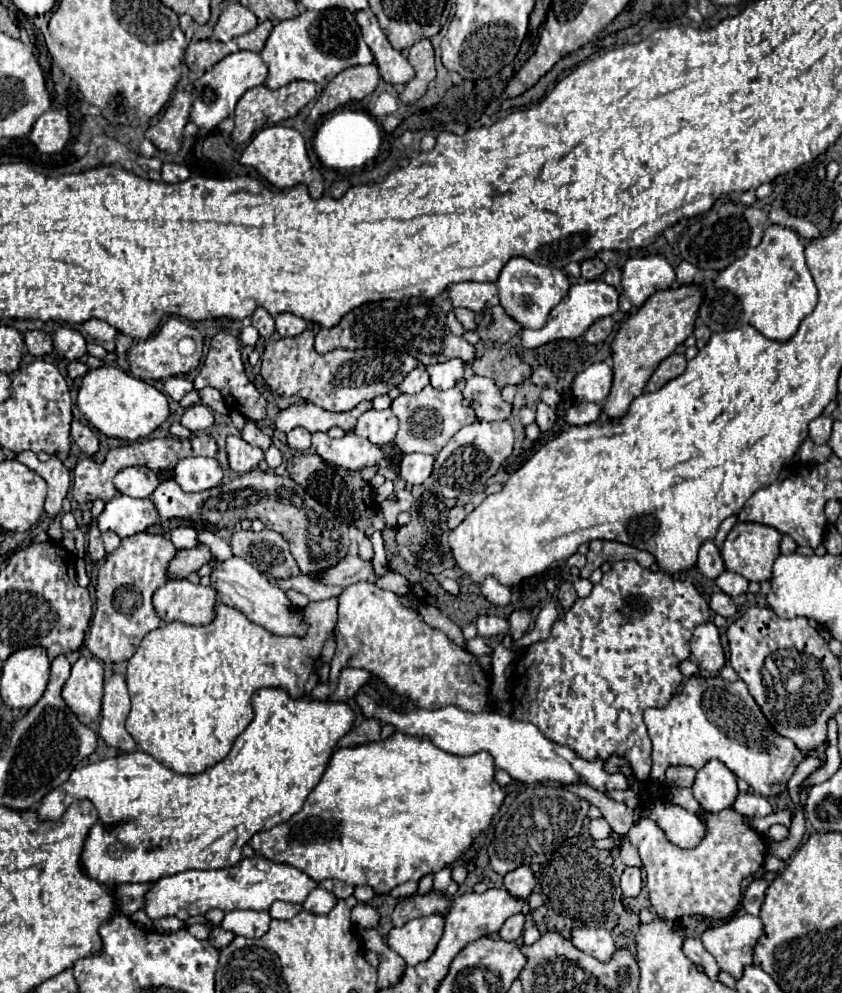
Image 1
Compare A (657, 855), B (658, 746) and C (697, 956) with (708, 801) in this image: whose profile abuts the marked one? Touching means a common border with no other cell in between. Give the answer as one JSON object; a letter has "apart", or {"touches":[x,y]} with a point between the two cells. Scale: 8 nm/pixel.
{"A":{"touches":[717,812]},"B":{"touches":[723,764]},"C":"apart"}

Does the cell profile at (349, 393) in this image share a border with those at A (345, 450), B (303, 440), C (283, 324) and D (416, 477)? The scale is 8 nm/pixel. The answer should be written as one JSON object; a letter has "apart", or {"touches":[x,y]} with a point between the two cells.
{"A":"apart","B":"apart","C":{"touches":[293,336]},"D":"apart"}

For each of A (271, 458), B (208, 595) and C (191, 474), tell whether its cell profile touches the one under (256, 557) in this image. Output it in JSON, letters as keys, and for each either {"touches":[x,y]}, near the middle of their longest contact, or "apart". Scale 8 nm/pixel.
{"A":"apart","B":"apart","C":"apart"}

